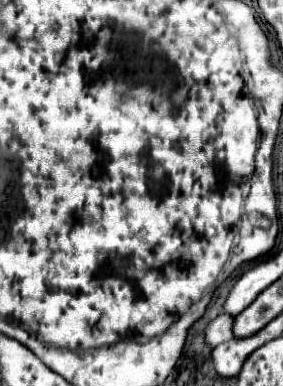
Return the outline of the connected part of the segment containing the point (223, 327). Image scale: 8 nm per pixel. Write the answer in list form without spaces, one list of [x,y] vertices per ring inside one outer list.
[[[221,313],[217,319],[213,319],[205,329],[205,339],[211,347],[233,339],[233,321],[235,317],[229,313]]]

